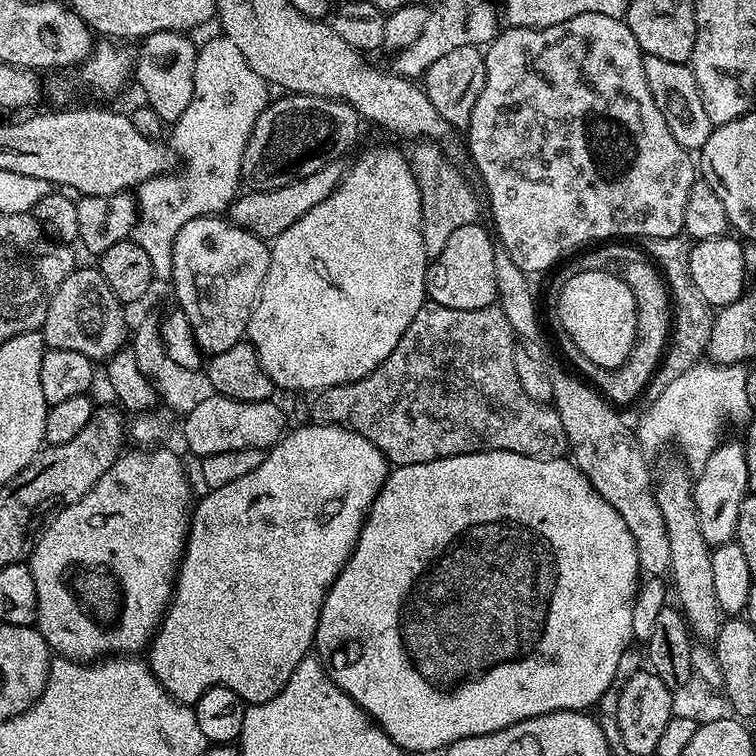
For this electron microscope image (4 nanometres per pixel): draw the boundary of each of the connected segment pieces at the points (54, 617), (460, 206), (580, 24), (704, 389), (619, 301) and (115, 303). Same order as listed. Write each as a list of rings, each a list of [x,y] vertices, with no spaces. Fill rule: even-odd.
[[[152,446],[147,450],[125,451],[110,466],[110,470],[106,470],[106,474],[102,474],[102,478],[94,482],[92,489],[81,500],[74,502],[69,508],[61,508],[37,535],[36,545],[26,561],[34,578],[34,594],[38,594],[35,627],[40,629],[42,638],[57,657],[77,662],[95,662],[109,654],[143,653],[155,636],[160,621],[164,619],[168,601],[172,598],[172,589],[176,587],[176,571],[184,557],[190,505],[194,500],[183,462],[164,447]],[[72,564],[85,564],[88,570],[99,569],[99,564],[112,564],[110,576],[118,585],[116,628],[109,632],[99,632],[96,629],[97,621],[80,609],[82,604],[77,593],[73,589],[72,593],[64,581]]]
[[[420,142],[413,148],[416,149],[410,152],[410,163],[418,194],[422,198],[422,246],[426,246],[426,254],[431,258],[442,254],[454,230],[475,224],[481,219],[480,204],[467,178],[444,157],[440,149],[443,147],[439,143]]]
[[[578,14],[578,18],[570,18],[566,22],[558,22],[545,28],[508,26],[487,45],[484,52],[482,94],[478,94],[478,100],[474,102],[474,110],[470,114],[466,129],[468,152],[480,171],[480,180],[484,183],[485,190],[488,191],[488,204],[492,207],[491,227],[494,229],[495,239],[510,258],[510,262],[514,262],[514,266],[518,266],[522,271],[529,274],[544,272],[556,263],[559,265],[565,259],[564,252],[575,253],[588,246],[583,244],[588,244],[591,240],[608,242],[611,241],[608,240],[611,236],[674,238],[683,233],[686,198],[690,198],[690,190],[698,179],[698,168],[693,161],[692,164],[688,161],[689,153],[682,146],[678,146],[674,134],[670,134],[670,126],[666,126],[662,110],[654,106],[650,86],[646,86],[644,57],[638,42],[634,42],[634,34],[630,34],[623,19],[606,14]]]
[[[701,362],[690,370],[686,370],[686,374],[674,378],[674,382],[670,382],[670,386],[666,386],[666,390],[662,390],[662,394],[658,394],[658,398],[647,405],[648,409],[641,414],[640,421],[635,421],[634,431],[640,442],[640,448],[646,454],[653,454],[652,452],[660,452],[667,444],[672,444],[676,440],[677,446],[684,451],[685,462],[683,463],[689,469],[700,469],[706,462],[706,458],[714,454],[717,444],[721,443],[720,427],[723,426],[724,419],[727,416],[732,420],[747,421],[749,419],[747,416],[750,405],[746,398],[747,377],[748,368],[744,364]]]
[[[609,270],[595,272],[576,272],[567,277],[560,288],[560,301],[556,304],[556,312],[560,315],[560,324],[564,327],[567,339],[590,362],[598,362],[598,366],[617,368],[626,362],[636,337],[636,307],[634,294],[630,294],[630,286],[626,286],[623,275],[616,276]]]
[[[77,266],[50,298],[42,329],[44,343],[49,349],[74,350],[93,362],[107,361],[126,344],[123,311],[119,298],[112,293],[110,286],[106,286],[99,267]]]

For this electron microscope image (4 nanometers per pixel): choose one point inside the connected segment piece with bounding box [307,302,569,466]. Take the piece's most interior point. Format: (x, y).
(449, 387)

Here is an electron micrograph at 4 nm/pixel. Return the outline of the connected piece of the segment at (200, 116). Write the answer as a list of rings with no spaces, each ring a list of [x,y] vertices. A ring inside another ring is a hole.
[[[216,34],[213,40],[199,45],[190,106],[170,128],[170,147],[178,157],[179,168],[142,182],[134,192],[136,227],[131,239],[146,250],[157,281],[172,279],[172,243],[178,230],[194,218],[223,213],[241,191],[242,154],[254,122],[270,103],[268,92],[268,83],[250,70],[242,50],[228,36]]]

